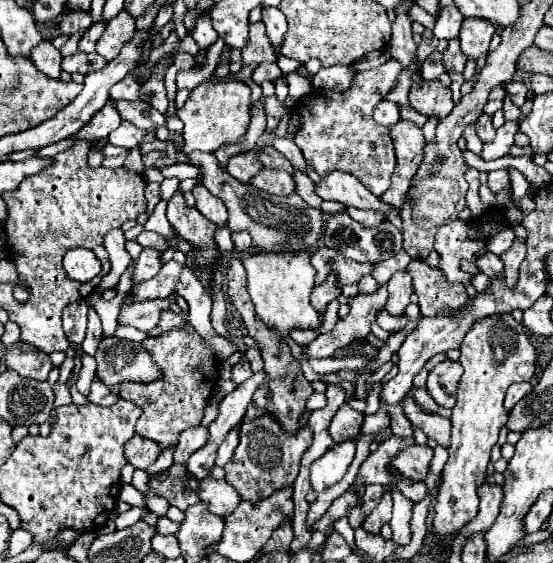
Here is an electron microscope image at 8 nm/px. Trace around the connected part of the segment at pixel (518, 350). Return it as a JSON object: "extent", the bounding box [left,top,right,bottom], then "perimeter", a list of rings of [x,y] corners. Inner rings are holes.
{"extent":[434,314,534,542],"perimeter":[[[494,314],[474,322],[460,346],[460,364],[464,374],[458,382],[456,406],[452,408],[452,444],[450,458],[442,472],[438,502],[434,508],[436,542],[446,542],[448,534],[458,532],[478,514],[476,486],[484,478],[490,462],[490,450],[498,442],[498,432],[508,420],[504,410],[504,394],[510,384],[530,380],[534,374],[534,346],[526,336],[526,328],[512,314]]]}

